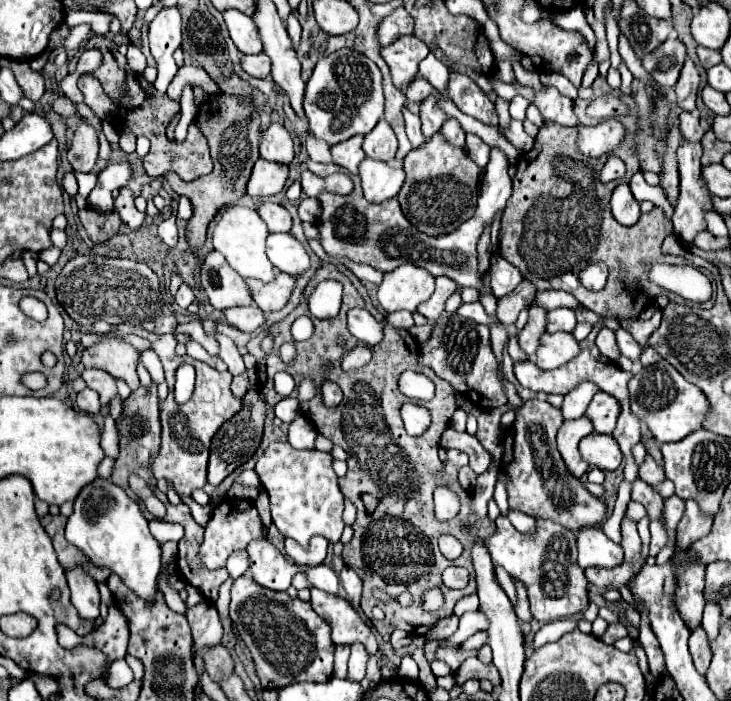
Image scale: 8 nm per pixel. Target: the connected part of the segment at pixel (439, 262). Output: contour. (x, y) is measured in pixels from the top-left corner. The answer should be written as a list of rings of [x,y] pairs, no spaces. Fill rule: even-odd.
[[[492,147],[490,151],[490,161],[482,175],[476,215],[462,223],[456,231],[440,237],[430,237],[426,233],[420,233],[414,225],[410,225],[396,199],[378,205],[366,201],[362,195],[360,177],[350,175],[350,179],[354,181],[354,191],[350,195],[322,193],[318,197],[322,207],[318,229],[322,235],[322,247],[330,257],[348,257],[356,263],[368,263],[378,271],[392,271],[398,265],[412,263],[424,267],[434,277],[446,275],[454,279],[460,287],[474,287],[482,291],[482,279],[478,279],[476,243],[484,227],[492,223],[494,215],[506,207],[506,201],[512,195],[512,181],[508,177],[508,157],[502,149]]]

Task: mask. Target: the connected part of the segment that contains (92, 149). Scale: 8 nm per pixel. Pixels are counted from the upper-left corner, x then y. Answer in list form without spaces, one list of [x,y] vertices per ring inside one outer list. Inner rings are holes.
[[[84,121],[74,129],[68,161],[74,171],[88,173],[92,171],[96,159],[98,159],[98,135],[96,135],[96,129]]]

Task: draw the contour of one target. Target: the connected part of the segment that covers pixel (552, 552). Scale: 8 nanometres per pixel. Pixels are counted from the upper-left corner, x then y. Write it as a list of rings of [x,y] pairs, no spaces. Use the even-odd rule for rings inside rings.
[[[536,519],[536,533],[520,533],[520,531],[496,531],[490,539],[486,539],[488,551],[492,555],[494,567],[504,567],[514,579],[518,579],[526,591],[530,601],[530,611],[536,621],[548,623],[562,617],[572,617],[574,613],[582,613],[584,607],[588,607],[588,581],[584,575],[584,569],[576,563],[576,533],[564,529],[562,525],[556,525],[556,521],[542,521]]]

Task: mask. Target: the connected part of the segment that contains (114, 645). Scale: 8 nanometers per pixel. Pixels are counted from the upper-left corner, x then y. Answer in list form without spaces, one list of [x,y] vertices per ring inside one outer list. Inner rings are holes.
[[[114,605],[108,611],[108,617],[104,619],[102,627],[98,627],[94,633],[92,647],[100,649],[106,655],[106,669],[112,661],[126,657],[126,645],[128,645],[128,623],[126,617],[116,609]]]

